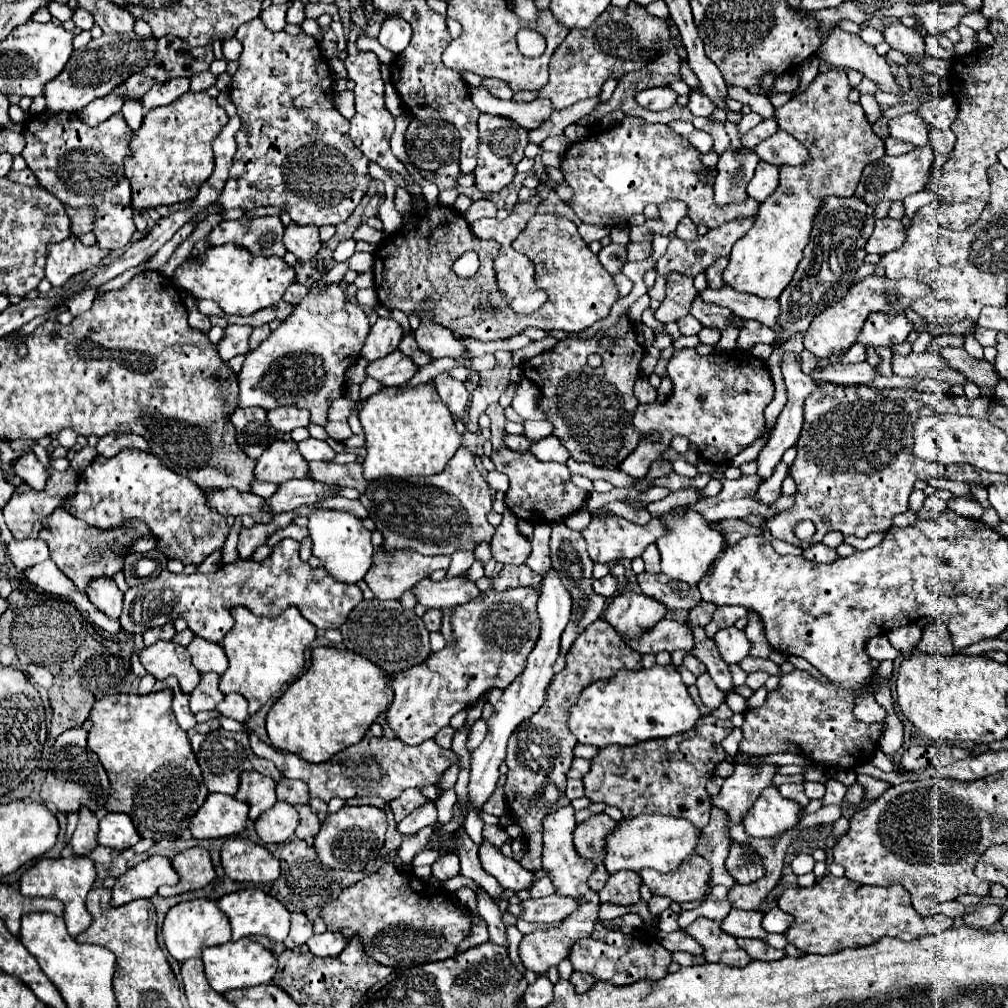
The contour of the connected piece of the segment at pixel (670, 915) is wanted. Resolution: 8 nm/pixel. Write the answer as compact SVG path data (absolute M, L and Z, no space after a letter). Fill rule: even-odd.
M666 909L666 911L660 915L660 929L662 929L662 931L676 931L676 929L678 929L678 913Z

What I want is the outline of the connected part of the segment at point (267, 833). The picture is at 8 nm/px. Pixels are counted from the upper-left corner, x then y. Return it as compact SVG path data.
M276 801L274 807L264 811L254 823L258 837L266 843L288 841L294 835L296 827L298 827L298 813L292 805L284 801Z

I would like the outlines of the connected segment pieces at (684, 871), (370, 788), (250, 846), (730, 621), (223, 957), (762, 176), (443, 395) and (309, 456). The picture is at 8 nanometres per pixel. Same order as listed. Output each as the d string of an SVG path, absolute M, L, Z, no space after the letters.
M700 855L684 859L680 869L674 869L672 873L656 873L654 869L644 869L640 877L652 895L670 897L676 903L700 899L708 891L708 863Z
M250 733L250 747L258 757L274 761L274 765L284 773L284 777L300 779L310 787L310 795L318 797L322 801L330 801L332 797L350 799L350 797L382 797L386 801L398 799L404 789L416 787L422 789L426 785L432 785L440 773L444 773L450 765L458 763L458 757L450 749L442 749L434 739L426 739L420 745L406 745L400 739L388 739L388 737L372 737L364 735L364 739L340 753L336 753L332 759L324 763L308 763L300 759L298 755L284 753L280 749L274 749L266 743L262 743L254 733Z
M230 837L224 841L222 867L232 881L240 883L272 883L280 877L280 861L262 845L242 837Z
M728 605L726 607L718 607L716 613L714 613L714 617L712 617L712 623L708 627L704 627L706 635L712 639L720 629L734 625L746 613L748 613L746 607L728 607Z
M252 939L228 941L228 943L218 945L218 947L206 947L202 953L202 961L204 961L204 969L206 969L206 979L216 993L270 983L276 969L278 969L276 957Z
M760 161L758 167L756 167L756 173L752 177L752 181L748 183L748 195L754 197L758 203L762 203L764 199L768 199L776 191L778 181L780 181L778 167Z
M446 371L442 375L438 375L434 379L434 385L438 389L438 395L440 399L448 405L450 413L454 419L464 419L466 411L468 411L468 397L470 393L466 391L464 383L460 381L454 381Z
M312 437L298 443L298 449L308 463L310 461L334 461L334 457L336 457L336 451L326 441L318 441Z

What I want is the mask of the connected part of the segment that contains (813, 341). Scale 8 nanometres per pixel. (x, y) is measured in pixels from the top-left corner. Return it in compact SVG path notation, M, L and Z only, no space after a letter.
M868 275L866 279L854 283L836 305L826 307L820 315L812 319L804 335L804 347L818 357L828 357L834 349L850 349L870 313L904 313L912 305L912 301L922 299L928 293L930 287L916 279L888 279Z

